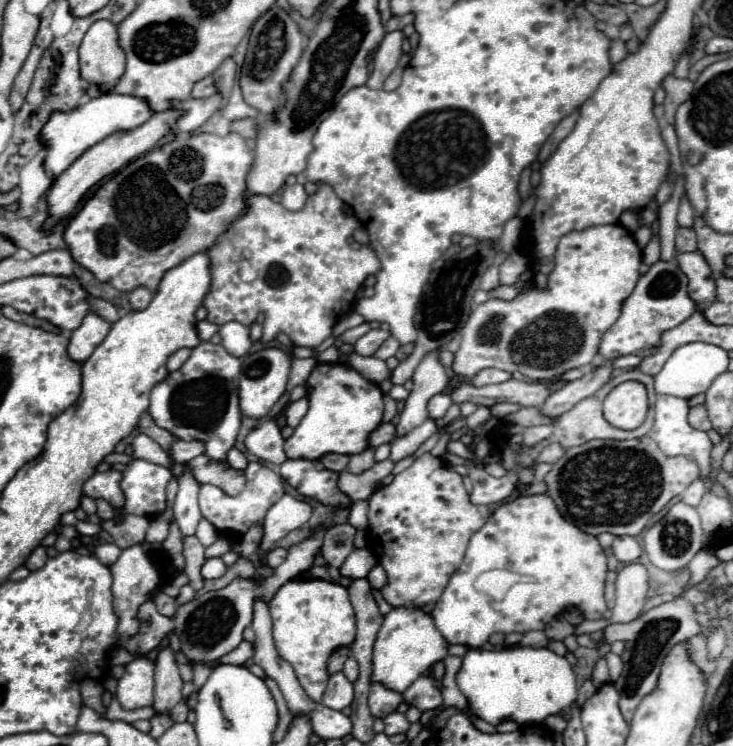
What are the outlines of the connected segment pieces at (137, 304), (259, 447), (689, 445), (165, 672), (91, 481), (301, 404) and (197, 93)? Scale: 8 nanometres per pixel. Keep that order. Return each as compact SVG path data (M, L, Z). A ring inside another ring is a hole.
M144 286L130 292L130 304L134 310L144 310L150 304L150 300L152 300L152 292Z
M264 420L246 438L248 452L258 456L260 460L274 462L274 464L282 464L286 460L282 444L284 444L284 438L280 434L276 420Z
M658 396L658 404L656 404L656 414L654 414L654 426L648 432L648 436L658 444L658 448L666 454L666 456L688 456L692 458L698 468L700 468L700 476L708 478L710 470L712 470L712 440L708 438L708 432L704 430L696 430L688 424L688 400L684 398L676 398L676 396Z
M164 648L156 660L154 676L154 704L156 714L170 714L170 710L182 700L182 678L176 666L174 652Z
M116 470L96 472L96 474L92 474L86 480L86 486L82 490L90 498L104 498L104 500L108 500L114 506L114 510L122 510L124 494L120 490L120 480L122 480L122 474L116 472Z
M300 398L300 400L296 400L294 404L290 404L290 406L284 410L284 416L286 416L288 426L296 428L296 426L300 424L300 420L304 418L306 412L308 412L308 400L306 400L306 398Z
M208 76L208 78L204 78L204 80L200 80L200 82L196 82L196 86L192 88L192 98L208 98L208 96L212 96L216 90L214 90L214 84L212 84L212 76Z

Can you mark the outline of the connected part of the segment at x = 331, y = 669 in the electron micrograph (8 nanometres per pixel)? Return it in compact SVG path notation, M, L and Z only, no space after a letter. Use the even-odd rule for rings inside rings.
M340 648L340 650L336 650L336 652L330 656L330 660L328 660L328 674L336 674L336 672L340 672L342 666L344 666L344 662L346 662L346 658L348 658L348 654L350 654L348 648Z

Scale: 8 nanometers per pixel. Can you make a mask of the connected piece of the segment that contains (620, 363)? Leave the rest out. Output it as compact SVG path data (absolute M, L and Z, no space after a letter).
M630 354L630 356L620 356L612 362L612 368L636 368L640 364L640 358Z

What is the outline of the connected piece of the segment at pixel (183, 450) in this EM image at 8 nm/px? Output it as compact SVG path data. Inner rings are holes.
M176 440L170 450L168 450L168 456L172 462L180 462L180 464L186 464L190 462L192 458L204 454L204 444L194 440L194 442L186 442L186 440Z

